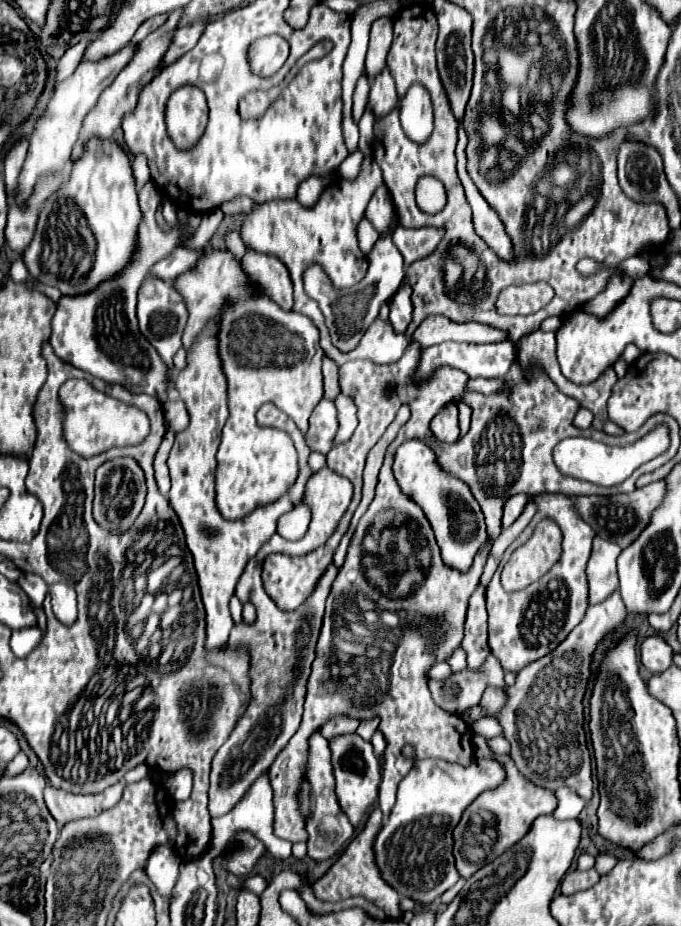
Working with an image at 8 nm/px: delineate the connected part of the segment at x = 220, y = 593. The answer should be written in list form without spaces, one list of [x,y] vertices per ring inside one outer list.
[[[210,325],[194,343],[194,347],[188,351],[188,367],[180,371],[178,379],[176,379],[176,389],[180,393],[180,397],[184,399],[188,411],[190,411],[190,427],[182,433],[176,433],[176,441],[174,447],[170,451],[168,457],[168,469],[170,469],[170,479],[172,479],[172,487],[170,487],[169,501],[174,507],[174,511],[180,517],[182,529],[186,533],[186,543],[188,549],[194,557],[194,567],[196,567],[196,575],[198,575],[198,585],[200,585],[200,595],[204,601],[204,609],[206,609],[206,643],[204,647],[208,651],[212,649],[222,649],[228,643],[228,635],[230,629],[234,627],[232,617],[230,617],[230,597],[234,595],[234,587],[236,581],[242,573],[242,569],[246,567],[248,559],[254,557],[258,553],[258,549],[276,533],[276,521],[280,515],[284,515],[286,511],[290,511],[292,507],[300,505],[304,501],[304,493],[306,493],[306,483],[312,475],[312,469],[308,467],[308,455],[310,449],[306,447],[306,441],[302,437],[302,433],[298,431],[296,423],[278,407],[274,407],[272,403],[264,404],[257,412],[256,419],[260,425],[266,427],[278,427],[278,429],[286,429],[288,435],[292,437],[298,457],[300,457],[300,467],[302,467],[302,475],[298,475],[298,483],[294,483],[294,487],[290,489],[290,493],[286,493],[278,503],[272,503],[270,507],[262,507],[258,511],[252,511],[250,515],[246,515],[246,519],[238,519],[238,521],[226,521],[222,519],[222,515],[218,515],[218,509],[214,507],[214,473],[216,473],[216,451],[218,451],[218,439],[222,433],[222,427],[228,419],[228,411],[226,411],[226,375],[222,373],[222,363],[218,359],[218,347],[216,347],[216,339],[212,337],[216,335],[216,325]]]

